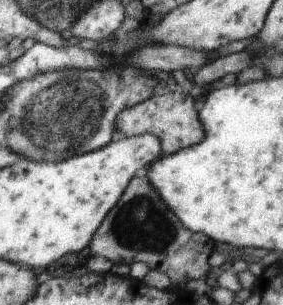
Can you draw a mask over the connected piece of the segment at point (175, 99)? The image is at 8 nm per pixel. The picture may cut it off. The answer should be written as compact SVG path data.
M181 90L155 93L147 101L129 107L117 115L117 119L115 119L116 137L129 137L145 133L157 135L161 141L164 156L173 155L187 147L193 147L193 145L205 141L205 129L203 129L203 123L199 121L199 111L195 109L194 103L193 97L184 94Z

